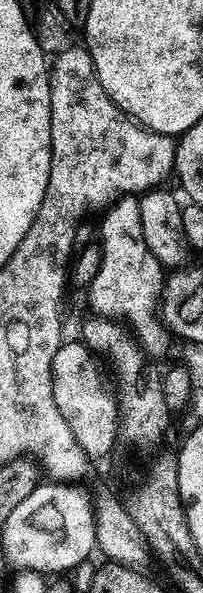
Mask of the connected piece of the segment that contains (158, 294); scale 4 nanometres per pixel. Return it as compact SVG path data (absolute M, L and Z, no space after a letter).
M120 196L103 211L104 219L100 222L100 267L98 276L94 276L90 289L87 291L97 315L123 320L136 335L141 346L149 355L160 354L168 346L169 331L158 317L158 303L162 298L165 285L165 271L160 262L146 248L146 240L142 236L142 216L140 215L140 199L136 196Z

